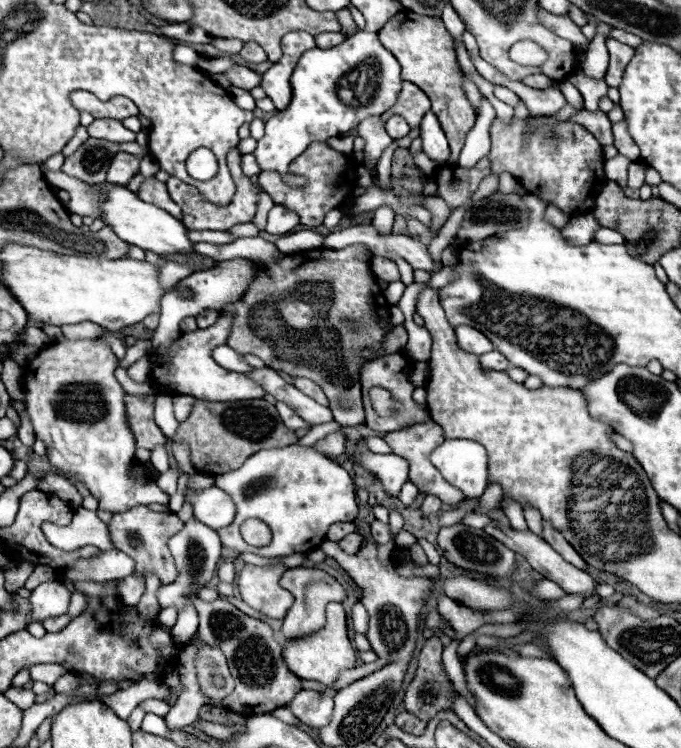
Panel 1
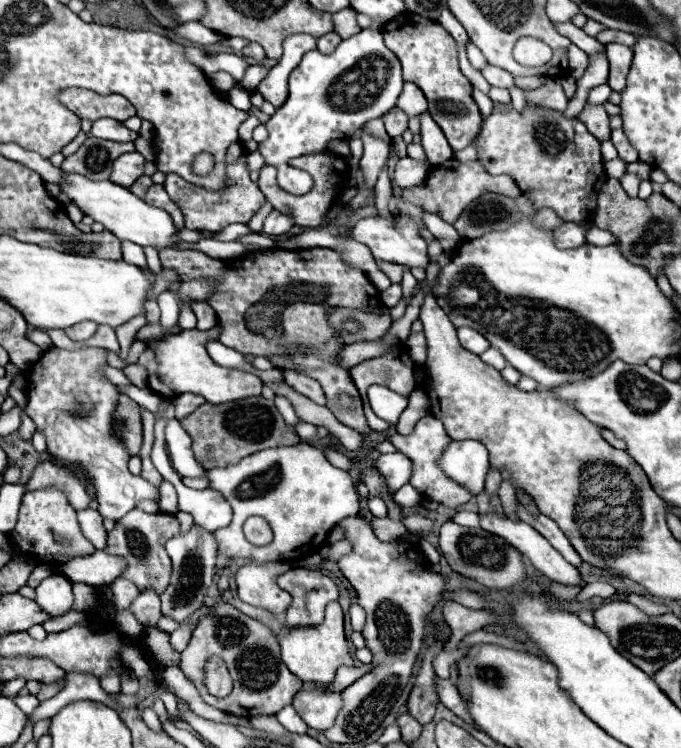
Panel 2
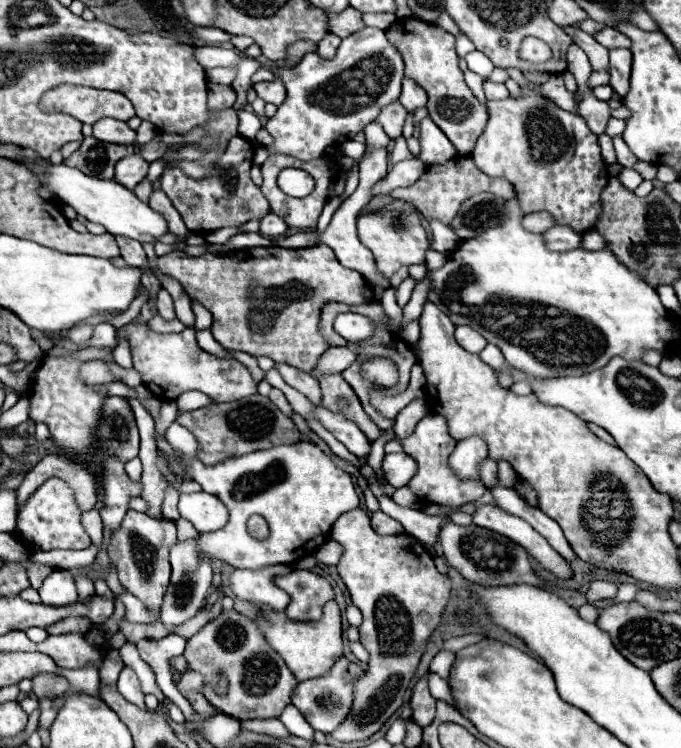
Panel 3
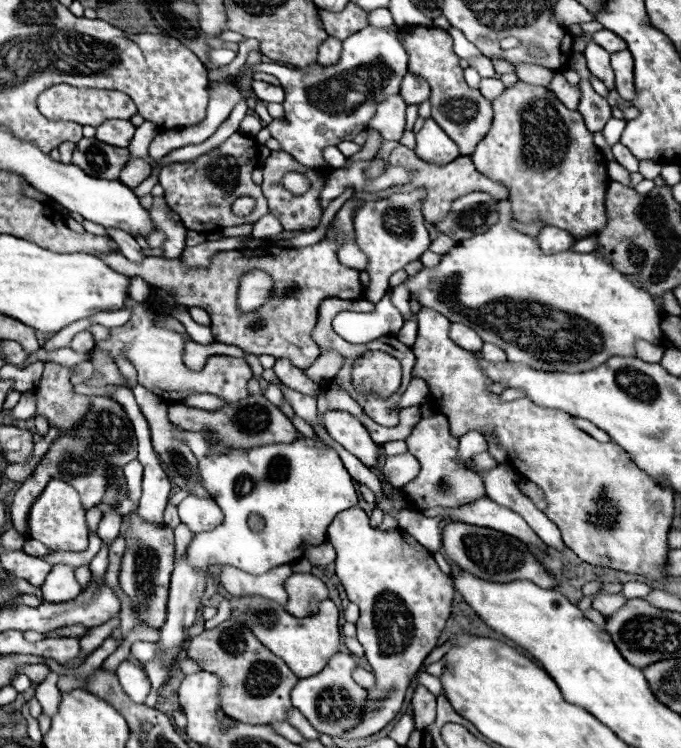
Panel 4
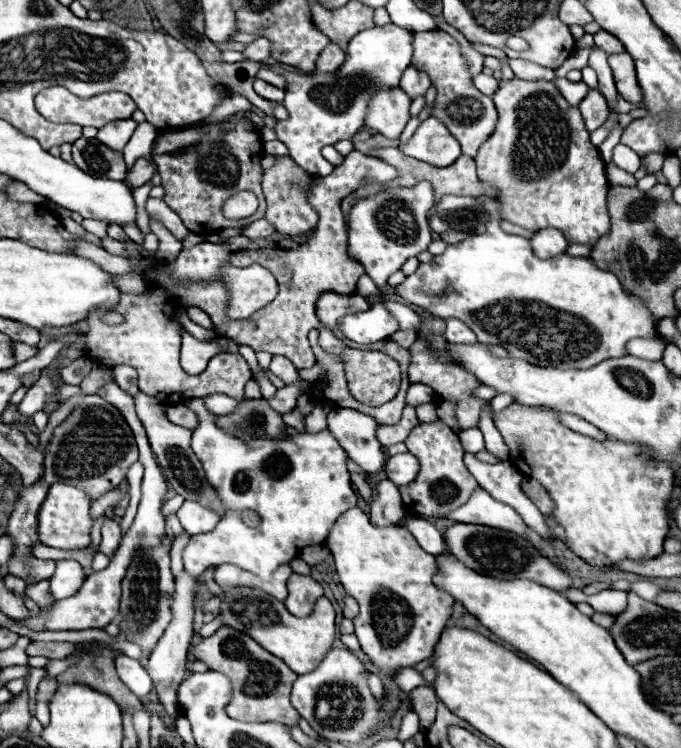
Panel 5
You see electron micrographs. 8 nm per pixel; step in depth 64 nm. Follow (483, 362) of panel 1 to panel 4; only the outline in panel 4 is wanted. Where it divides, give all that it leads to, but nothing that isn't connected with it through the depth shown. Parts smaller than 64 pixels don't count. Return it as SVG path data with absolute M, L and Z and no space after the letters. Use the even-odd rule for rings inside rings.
M484 344L484 348L480 350L480 354L482 354L482 358L488 360L488 362L504 362L504 360L506 360L504 350L500 350L500 348L494 346L494 344Z

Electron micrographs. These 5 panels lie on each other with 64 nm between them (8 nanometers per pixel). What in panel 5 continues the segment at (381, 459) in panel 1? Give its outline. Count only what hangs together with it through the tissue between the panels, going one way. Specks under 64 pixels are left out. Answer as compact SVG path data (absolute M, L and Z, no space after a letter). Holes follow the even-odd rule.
M404 452L388 458L384 472L388 480L396 482L396 486L404 486L404 482L412 482L412 478L416 478L416 474L420 472L420 464L412 454Z

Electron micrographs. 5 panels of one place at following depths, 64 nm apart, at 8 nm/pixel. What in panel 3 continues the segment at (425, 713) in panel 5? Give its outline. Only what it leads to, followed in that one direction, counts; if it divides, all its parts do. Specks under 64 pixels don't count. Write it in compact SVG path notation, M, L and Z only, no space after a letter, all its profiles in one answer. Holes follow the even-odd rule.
M422 676L422 678L416 682L414 692L412 692L412 698L410 698L412 720L414 720L418 726L428 726L428 724L434 720L434 704L436 704L436 698L430 696L428 678Z

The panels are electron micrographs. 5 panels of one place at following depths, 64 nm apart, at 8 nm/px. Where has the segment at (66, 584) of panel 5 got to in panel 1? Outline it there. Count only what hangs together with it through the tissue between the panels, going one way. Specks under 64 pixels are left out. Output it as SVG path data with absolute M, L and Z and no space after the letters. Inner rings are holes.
M42 582L32 590L28 602L30 602L30 620L42 622L46 618L62 616L68 612L70 592L58 582Z

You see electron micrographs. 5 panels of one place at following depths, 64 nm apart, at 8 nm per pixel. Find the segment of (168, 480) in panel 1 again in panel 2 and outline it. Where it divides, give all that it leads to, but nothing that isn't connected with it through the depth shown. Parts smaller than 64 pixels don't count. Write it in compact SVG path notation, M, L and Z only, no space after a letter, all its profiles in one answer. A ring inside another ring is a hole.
M162 480L162 484L160 484L160 500L158 500L158 504L160 504L160 512L164 512L164 514L170 514L170 516L176 516L176 490L174 490L174 486L168 482L168 480Z

